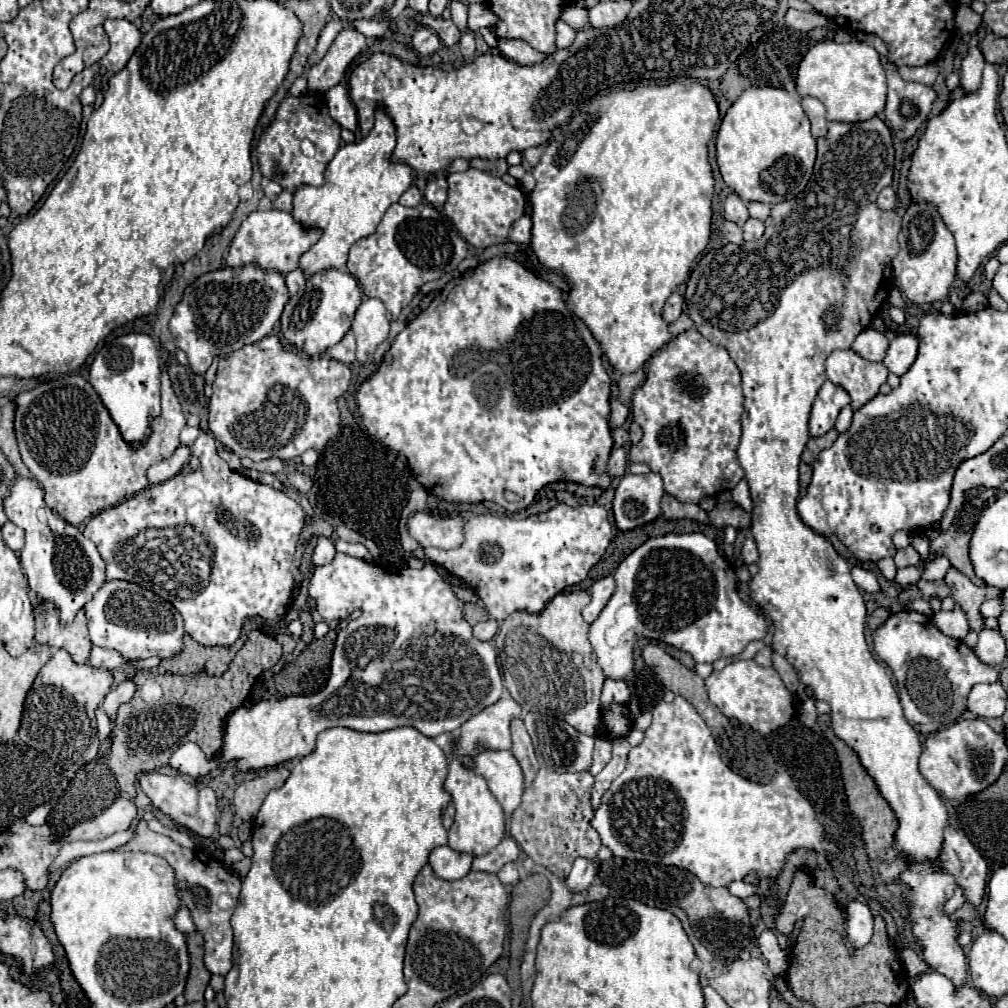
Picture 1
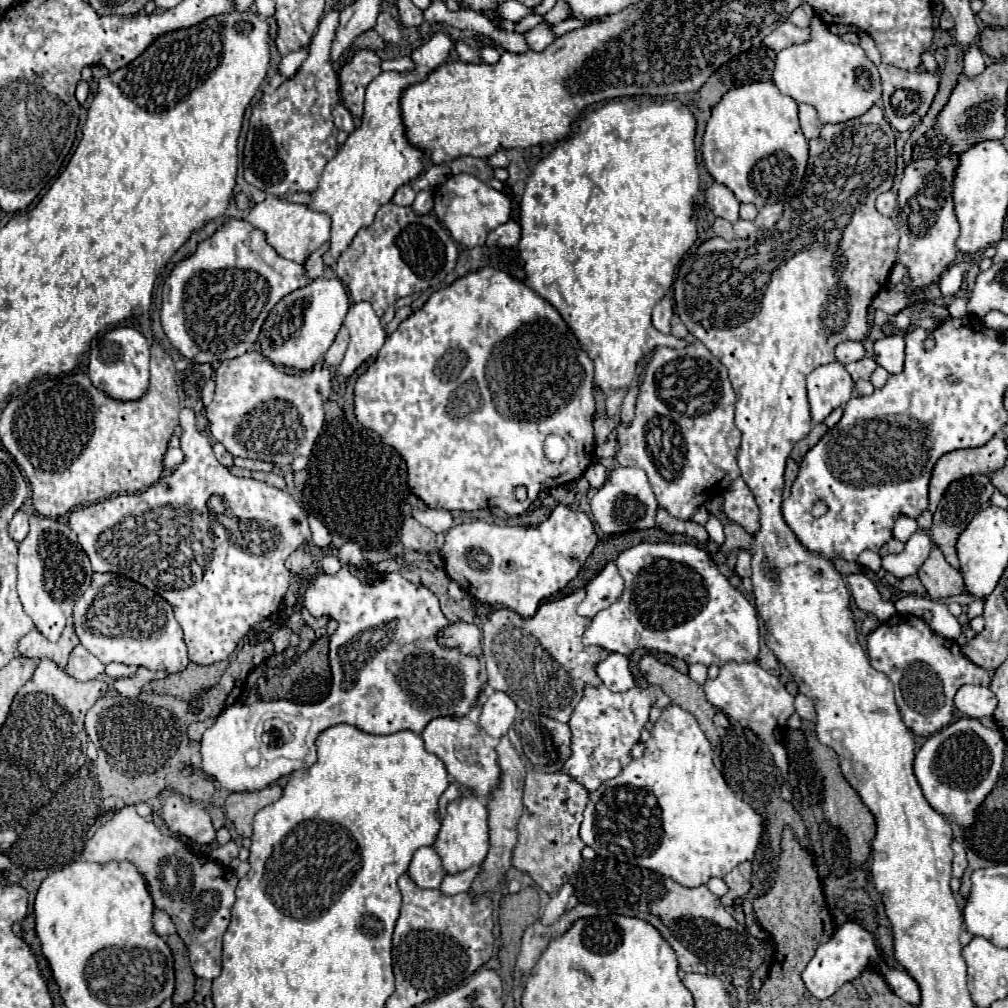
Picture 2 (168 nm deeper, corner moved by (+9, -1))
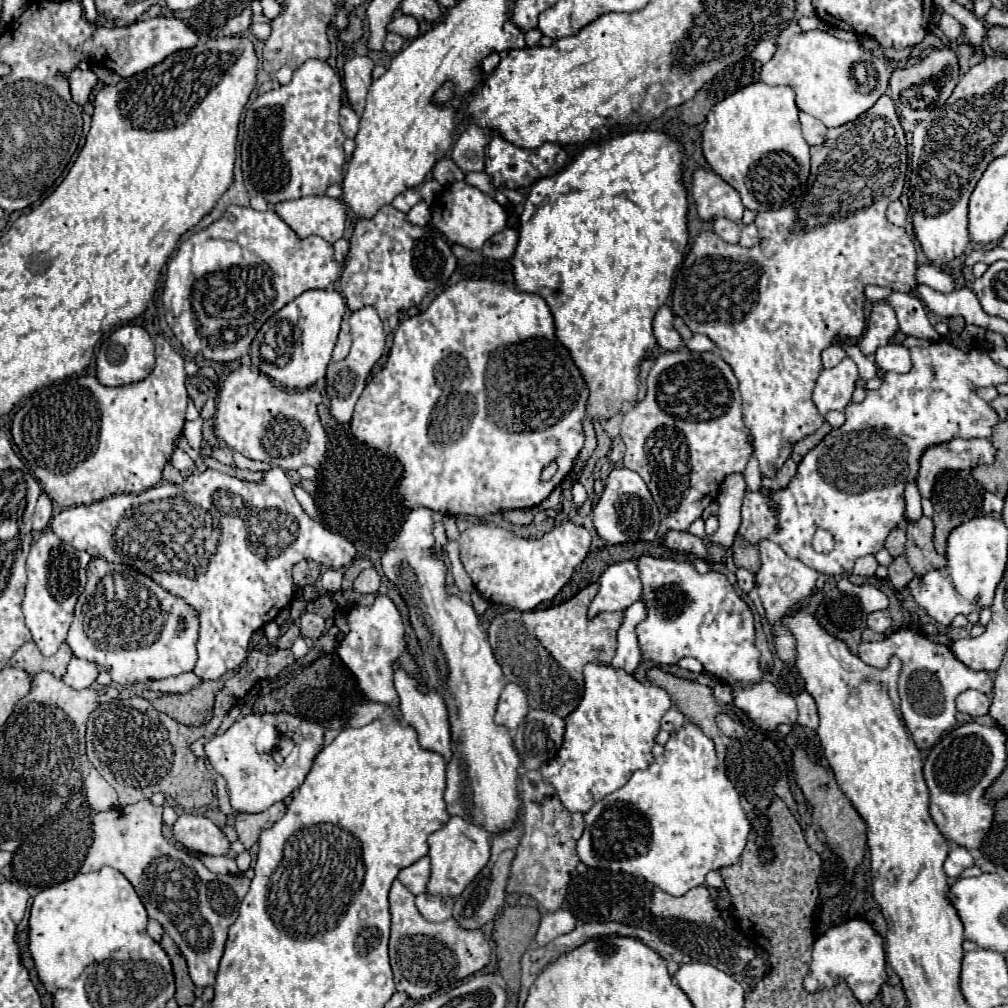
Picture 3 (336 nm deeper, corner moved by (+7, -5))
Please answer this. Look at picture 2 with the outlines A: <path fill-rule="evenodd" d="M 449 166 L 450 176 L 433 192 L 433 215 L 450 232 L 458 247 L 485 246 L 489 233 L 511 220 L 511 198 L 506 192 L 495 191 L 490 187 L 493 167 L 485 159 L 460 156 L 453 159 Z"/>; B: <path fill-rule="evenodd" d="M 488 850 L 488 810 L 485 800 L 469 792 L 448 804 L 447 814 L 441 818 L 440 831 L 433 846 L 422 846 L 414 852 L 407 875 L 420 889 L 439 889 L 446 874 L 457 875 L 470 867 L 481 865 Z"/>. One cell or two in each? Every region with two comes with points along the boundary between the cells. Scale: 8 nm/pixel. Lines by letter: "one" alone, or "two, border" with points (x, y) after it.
A: two, border (451, 174), (465, 172), (488, 182)
B: two, border (433, 846), (441, 862), (441, 867), (446, 873)

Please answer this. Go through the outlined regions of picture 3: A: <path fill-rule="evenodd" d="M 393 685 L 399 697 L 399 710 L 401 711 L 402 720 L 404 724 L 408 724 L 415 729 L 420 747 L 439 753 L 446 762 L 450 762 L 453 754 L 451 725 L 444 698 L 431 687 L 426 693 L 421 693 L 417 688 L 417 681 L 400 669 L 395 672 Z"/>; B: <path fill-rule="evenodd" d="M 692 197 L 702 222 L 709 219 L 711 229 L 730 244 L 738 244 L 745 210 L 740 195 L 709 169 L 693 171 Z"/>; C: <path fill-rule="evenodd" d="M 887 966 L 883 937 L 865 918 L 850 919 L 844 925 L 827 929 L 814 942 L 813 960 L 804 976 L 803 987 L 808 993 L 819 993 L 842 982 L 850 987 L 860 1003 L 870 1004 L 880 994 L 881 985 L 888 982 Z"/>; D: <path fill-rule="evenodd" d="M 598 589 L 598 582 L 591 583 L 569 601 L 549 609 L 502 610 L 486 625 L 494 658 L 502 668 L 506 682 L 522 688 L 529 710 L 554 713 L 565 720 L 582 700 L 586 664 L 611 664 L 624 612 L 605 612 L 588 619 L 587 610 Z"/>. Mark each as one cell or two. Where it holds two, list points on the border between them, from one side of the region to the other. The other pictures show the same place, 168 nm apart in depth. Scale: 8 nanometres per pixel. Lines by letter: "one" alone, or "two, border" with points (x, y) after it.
A: one
B: two, border (710, 221), (715, 218), (724, 217), (733, 220), (739, 226)
C: one
D: one

